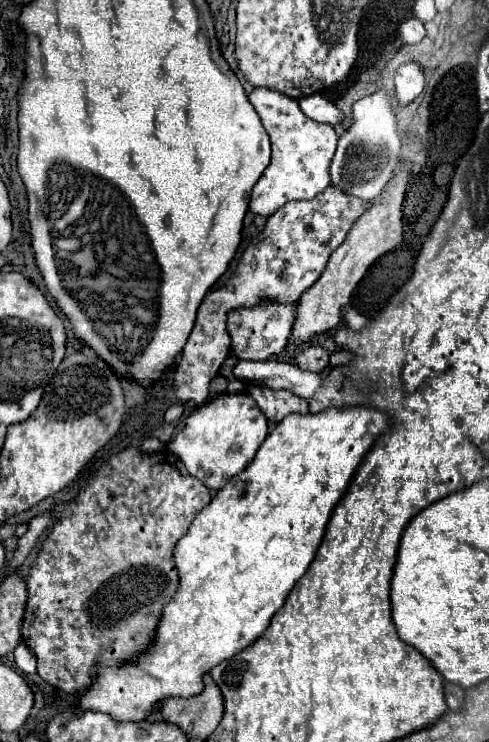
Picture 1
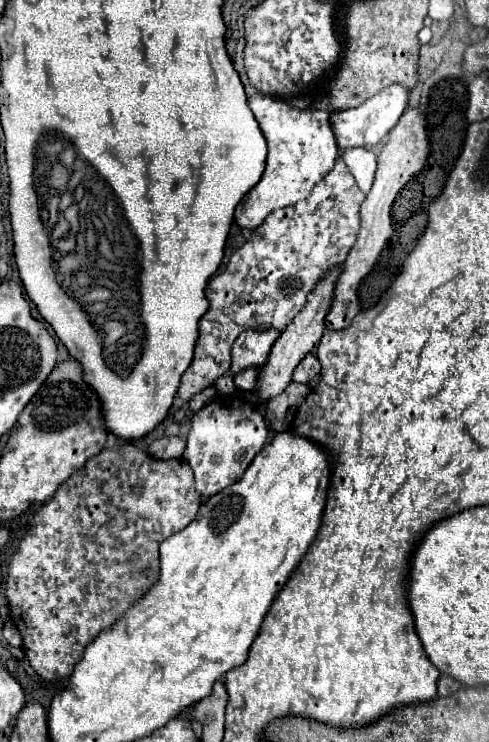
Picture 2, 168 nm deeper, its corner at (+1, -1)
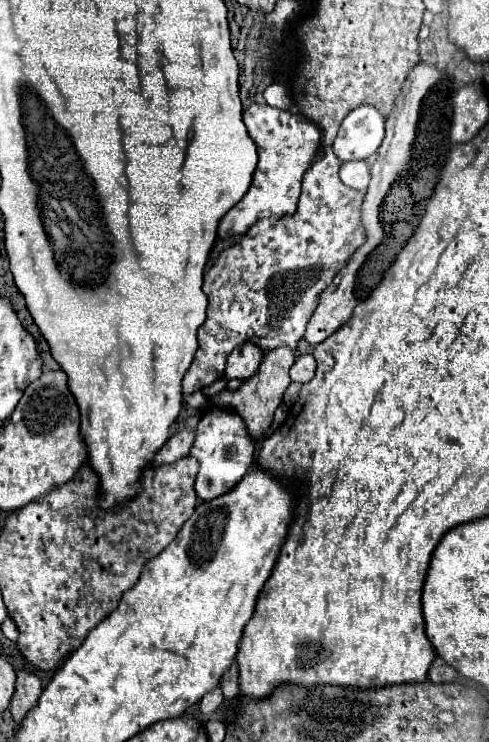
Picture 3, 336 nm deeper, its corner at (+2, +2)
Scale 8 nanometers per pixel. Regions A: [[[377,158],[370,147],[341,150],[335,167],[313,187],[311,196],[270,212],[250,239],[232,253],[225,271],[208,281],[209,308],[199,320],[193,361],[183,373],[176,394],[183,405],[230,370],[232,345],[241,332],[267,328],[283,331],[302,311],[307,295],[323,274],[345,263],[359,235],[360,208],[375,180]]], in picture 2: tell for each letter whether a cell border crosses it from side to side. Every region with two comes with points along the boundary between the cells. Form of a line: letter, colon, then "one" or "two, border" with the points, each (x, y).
A: two, border (340, 156), (348, 171), (354, 177), (356, 185), (365, 195)

